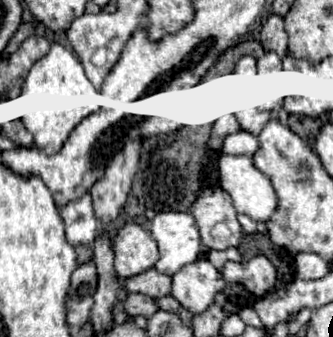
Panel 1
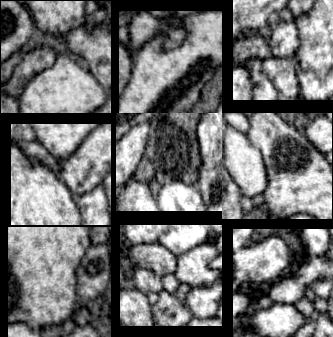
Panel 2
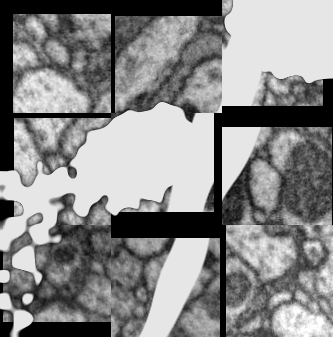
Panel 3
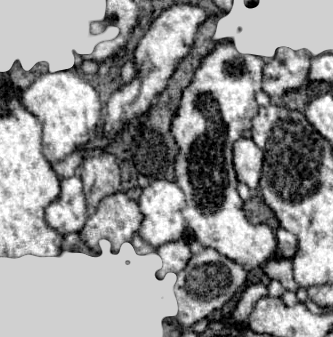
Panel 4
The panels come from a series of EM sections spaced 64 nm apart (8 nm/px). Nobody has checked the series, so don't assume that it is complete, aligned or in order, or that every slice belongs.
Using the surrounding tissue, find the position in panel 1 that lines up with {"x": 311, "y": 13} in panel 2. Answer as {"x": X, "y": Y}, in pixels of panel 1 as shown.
{"x": 295, "y": 5}

